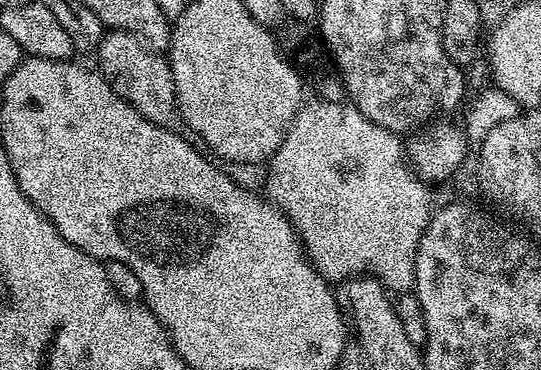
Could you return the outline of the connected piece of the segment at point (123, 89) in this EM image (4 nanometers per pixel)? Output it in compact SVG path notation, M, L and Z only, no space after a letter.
M115 30L102 37L95 57L101 61L100 73L109 79L113 91L123 100L127 100L127 104L131 104L144 118L157 126L169 126L174 121L177 97L173 73L168 61L160 53L150 50L136 34Z

